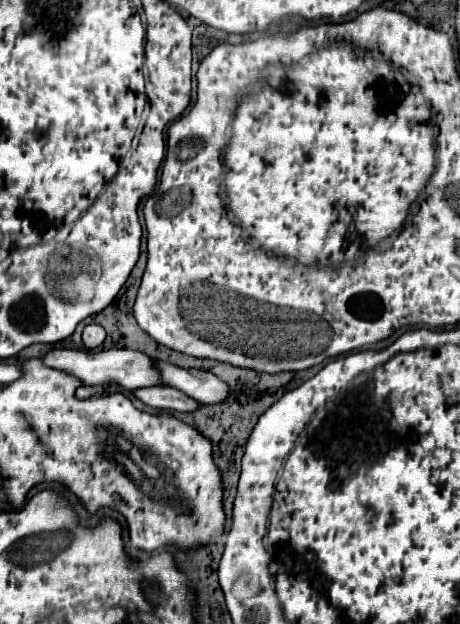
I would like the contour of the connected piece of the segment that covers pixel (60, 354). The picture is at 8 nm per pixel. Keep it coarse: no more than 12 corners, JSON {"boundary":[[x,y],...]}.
{"boundary":[[50,349],[42,361],[84,385],[158,385],[130,349]]}

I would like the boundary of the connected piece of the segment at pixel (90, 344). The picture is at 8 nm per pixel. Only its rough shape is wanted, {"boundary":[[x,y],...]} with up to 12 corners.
{"boundary":[[86,325],[82,341],[86,349],[96,349],[104,343],[100,325]]}

